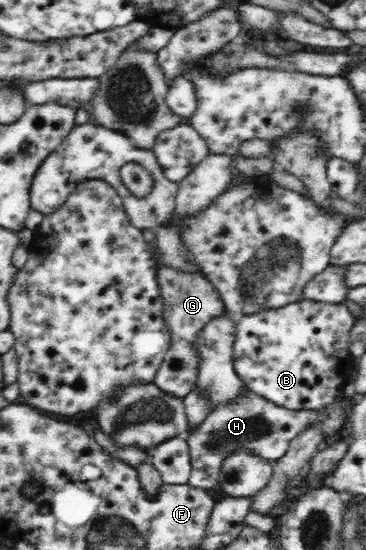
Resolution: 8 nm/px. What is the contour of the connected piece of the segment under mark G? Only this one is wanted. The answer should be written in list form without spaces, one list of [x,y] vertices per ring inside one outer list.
[[[161,263],[157,265],[158,285],[165,306],[165,316],[170,327],[171,346],[153,381],[161,392],[184,399],[196,388],[196,365],[199,364],[199,355],[193,351],[193,342],[211,318],[225,314],[225,303],[216,288],[201,271],[187,273],[187,271],[173,269],[169,265],[161,265]]]

